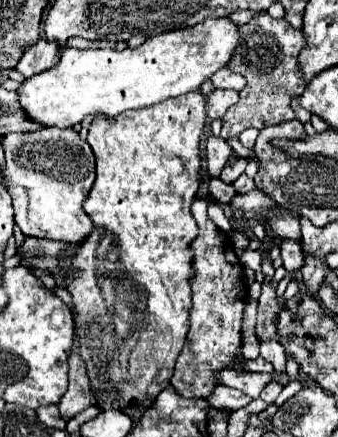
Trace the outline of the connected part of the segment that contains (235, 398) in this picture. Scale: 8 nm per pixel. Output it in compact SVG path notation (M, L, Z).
M219 385L219 387L215 387L211 397L205 397L205 401L209 403L209 407L215 407L215 409L227 407L227 409L235 411L235 409L245 407L251 401L251 397L241 393L241 391L237 391L237 389L229 389L225 385Z

